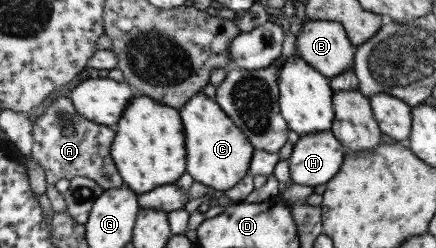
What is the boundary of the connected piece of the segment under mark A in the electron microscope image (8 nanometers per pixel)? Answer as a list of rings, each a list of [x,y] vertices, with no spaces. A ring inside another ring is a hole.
[[[59,96],[46,104],[40,115],[33,117],[31,136],[34,143],[29,155],[44,170],[47,186],[54,186],[58,180],[70,180],[74,176],[84,176],[93,180],[103,189],[120,188],[121,176],[110,158],[110,145],[114,139],[114,130],[108,130],[104,124],[96,124],[76,114],[72,100]]]

